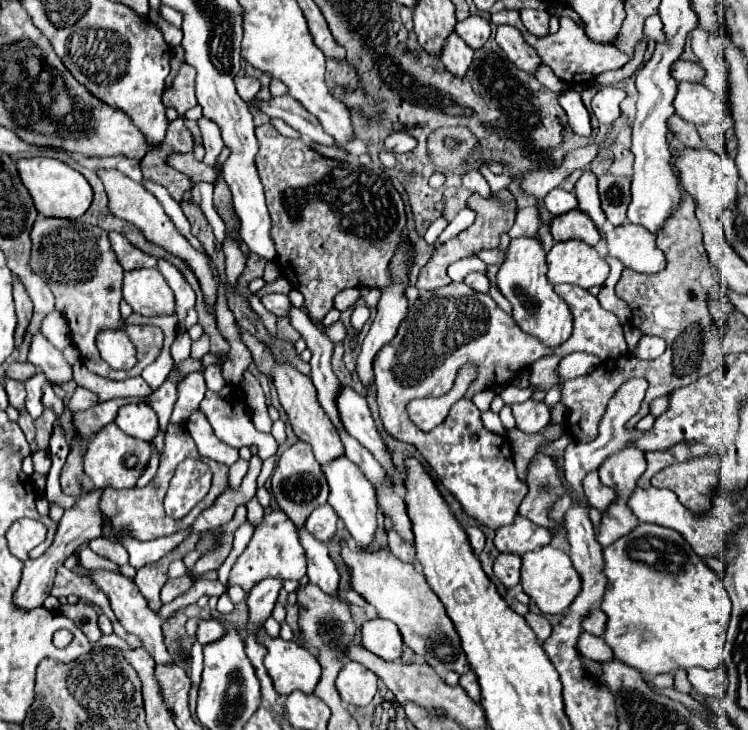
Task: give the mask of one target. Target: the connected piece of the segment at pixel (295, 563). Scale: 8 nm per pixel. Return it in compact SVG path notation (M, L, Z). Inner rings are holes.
M274 509L274 511L266 511L262 523L254 529L254 535L246 551L236 559L230 571L230 585L240 585L244 591L250 591L264 577L300 581L304 575L306 575L306 557L304 557L304 547L300 545L300 535L294 523L286 517L286 513Z

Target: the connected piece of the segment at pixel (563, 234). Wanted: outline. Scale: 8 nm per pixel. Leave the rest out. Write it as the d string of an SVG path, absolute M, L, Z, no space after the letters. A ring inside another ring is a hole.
M572 209L564 215L558 215L550 223L550 233L556 241L568 241L568 239L580 239L588 245L598 245L604 237L596 229L594 221L588 217L588 213L580 209Z

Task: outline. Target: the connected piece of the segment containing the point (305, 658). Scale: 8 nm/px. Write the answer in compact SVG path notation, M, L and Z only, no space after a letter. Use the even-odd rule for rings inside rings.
M262 635L262 641L268 649L264 667L274 681L274 689L280 695L290 695L296 689L312 693L322 673L318 659L294 641L270 639L266 635Z

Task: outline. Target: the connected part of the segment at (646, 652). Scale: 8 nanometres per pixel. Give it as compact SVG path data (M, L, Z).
M640 523L628 535L604 549L604 575L608 579L604 603L600 605L608 617L604 641L618 661L652 677L690 667L716 669L722 663L722 647L730 617L730 597L716 573L721 573L722 578L725 566L713 557L705 561L709 567L678 531L654 523Z

